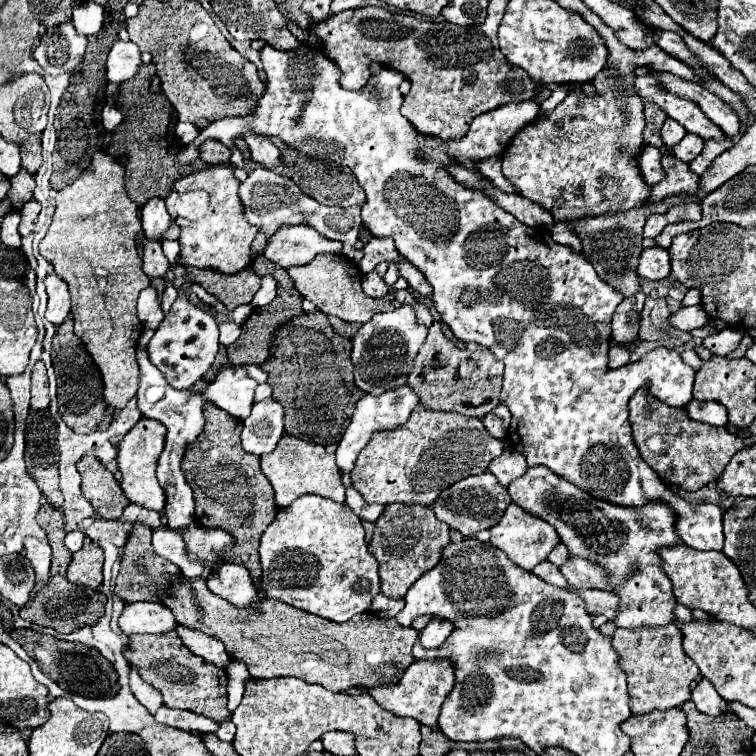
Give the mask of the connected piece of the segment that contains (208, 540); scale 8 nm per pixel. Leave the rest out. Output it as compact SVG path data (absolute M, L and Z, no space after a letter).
M196 522L184 528L176 528L186 542L186 556L190 560L200 560L208 572L216 572L220 568L220 554L236 548L236 538L222 528L204 528Z

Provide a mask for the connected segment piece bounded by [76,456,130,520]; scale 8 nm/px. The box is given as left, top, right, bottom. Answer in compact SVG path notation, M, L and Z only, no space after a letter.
M94 456L82 458L78 464L82 476L82 494L94 506L102 520L118 520L120 512L130 504L122 494L118 480Z

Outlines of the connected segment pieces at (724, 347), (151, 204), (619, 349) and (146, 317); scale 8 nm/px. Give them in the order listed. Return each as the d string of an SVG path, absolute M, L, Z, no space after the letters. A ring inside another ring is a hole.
M724 328L724 330L720 330L718 334L704 338L704 342L702 342L702 344L704 344L706 348L710 348L710 352L712 352L712 354L726 356L726 354L730 354L732 350L736 350L736 348L738 348L740 338L742 338L742 332L740 332L740 330Z
M150 198L144 206L142 206L142 228L144 228L144 236L148 240L158 240L164 242L164 232L168 230L168 226L172 224L172 218L166 210L166 204L162 198Z
M634 340L634 344L612 344L610 346L610 368L620 368L624 364L630 362L630 356L634 354L634 348L638 348L642 344L642 340Z
M149 285L140 292L140 298L138 298L138 314L142 318L142 324L144 328L152 328L156 330L164 318L164 312L162 312L160 301L157 296L156 289Z

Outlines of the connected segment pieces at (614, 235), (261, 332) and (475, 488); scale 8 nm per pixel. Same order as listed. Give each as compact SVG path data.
M634 208L626 214L616 216L598 216L598 218L586 218L576 224L576 232L582 236L582 252L592 260L596 272L604 276L614 288L620 288L624 296L632 296L640 290L638 276L634 268L638 266L638 254L642 250L642 236L640 228L644 226L644 216L648 216L648 208Z
M292 280L278 282L278 294L276 294L276 298L270 304L262 306L260 312L258 312L258 308L254 308L252 316L242 324L242 336L232 346L228 346L228 358L230 358L230 362L234 362L238 366L238 364L262 364L264 360L268 360L268 356L270 356L268 348L270 348L270 338L272 338L274 330L278 326L282 326L284 322L288 322L294 316L298 316L298 314L304 312L302 306L300 306L300 300L302 300L300 292L294 288Z
M484 472L478 476L468 476L456 484L452 484L444 492L440 492L440 496L436 498L436 502L430 508L434 510L438 520L446 522L450 528L458 530L462 536L474 536L476 532L490 530L494 524L498 524L498 520L502 518L502 514L510 502L512 502L512 498L510 498L508 490L498 484L498 480L492 476L492 472Z

